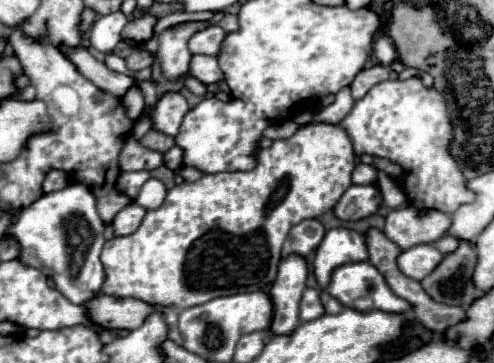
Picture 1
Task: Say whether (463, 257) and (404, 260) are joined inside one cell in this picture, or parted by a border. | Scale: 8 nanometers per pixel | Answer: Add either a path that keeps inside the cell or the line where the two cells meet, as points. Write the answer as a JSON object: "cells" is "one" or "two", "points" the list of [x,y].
{"cells":"two","points":[[420,282],[438,267],[445,255]]}

